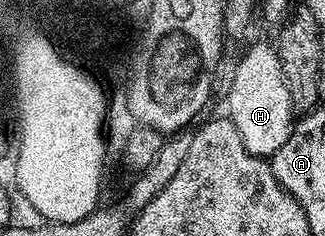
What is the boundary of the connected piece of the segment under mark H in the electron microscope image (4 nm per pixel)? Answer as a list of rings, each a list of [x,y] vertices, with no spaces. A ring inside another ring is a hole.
[[[273,43],[254,44],[242,56],[242,61],[234,68],[234,77],[230,80],[230,93],[226,96],[228,118],[240,130],[240,138],[244,146],[253,156],[269,158],[274,155],[284,142],[288,142],[292,131],[292,105],[286,90],[286,80],[282,77],[282,69],[278,67],[278,50]]]

